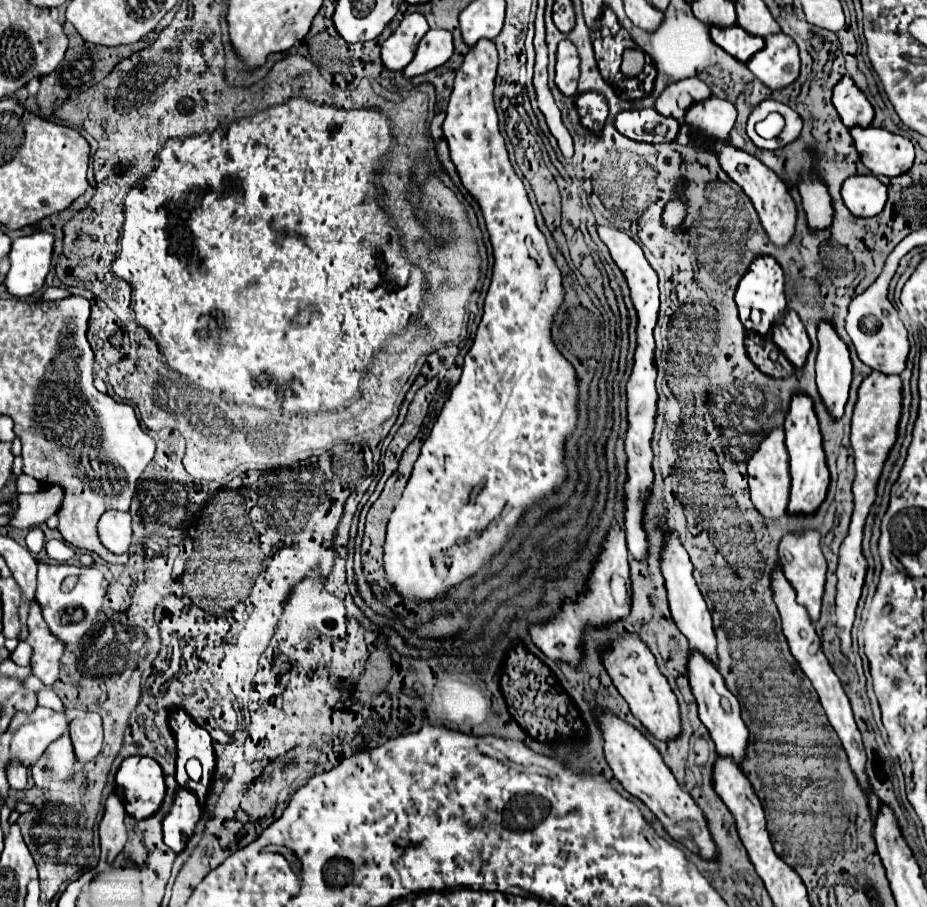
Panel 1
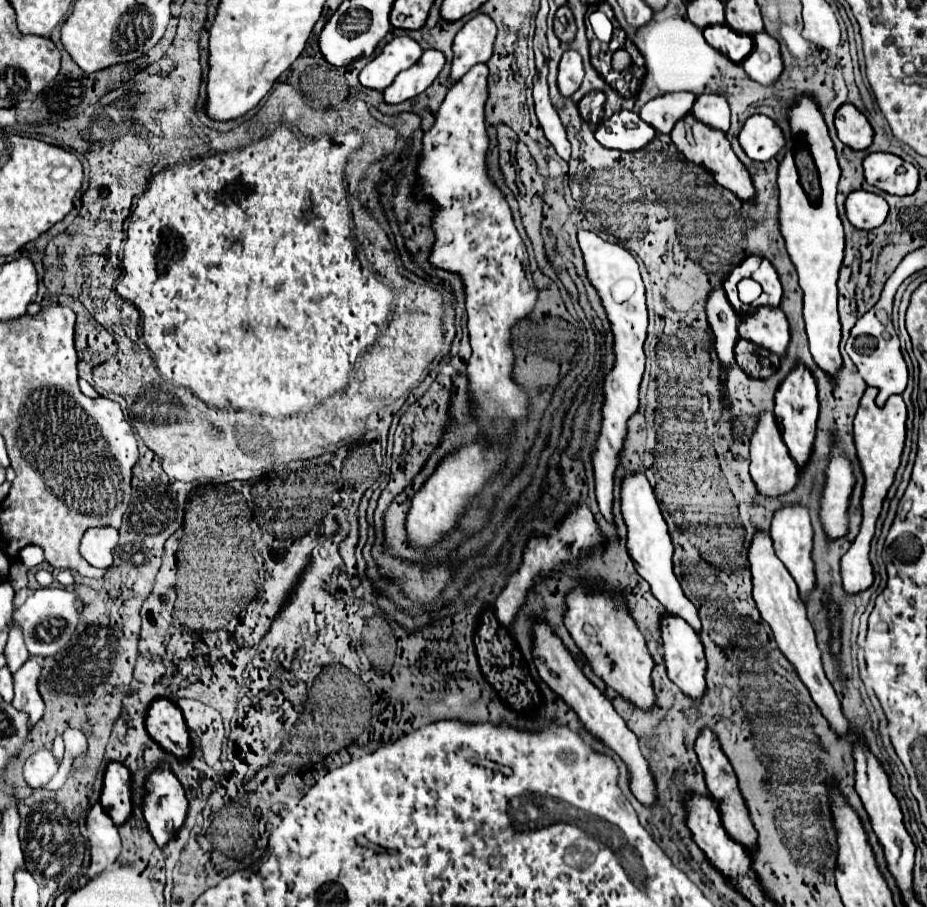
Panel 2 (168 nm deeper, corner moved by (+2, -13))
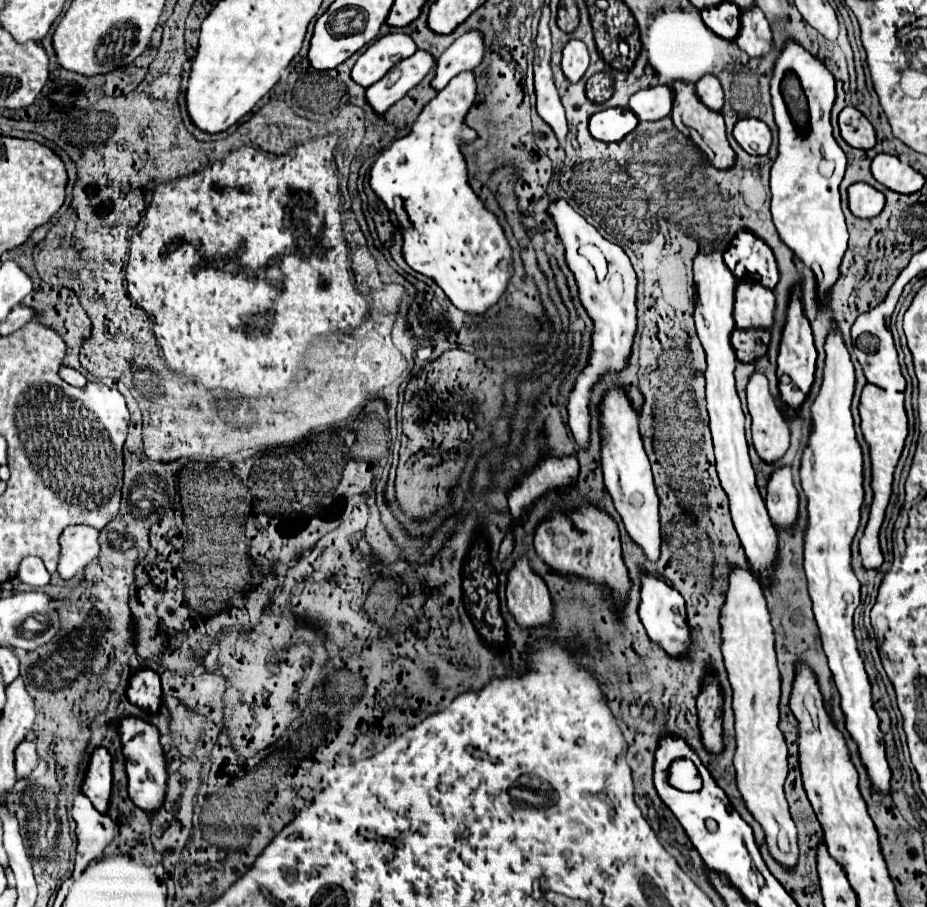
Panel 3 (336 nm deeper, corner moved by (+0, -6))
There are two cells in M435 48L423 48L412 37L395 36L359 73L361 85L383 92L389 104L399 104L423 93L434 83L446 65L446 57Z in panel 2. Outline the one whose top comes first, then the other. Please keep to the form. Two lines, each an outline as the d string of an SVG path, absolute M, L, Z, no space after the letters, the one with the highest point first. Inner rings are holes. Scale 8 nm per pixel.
M395 36L359 73L361 85L384 92L400 72L412 68L425 48L412 37Z
M425 48L412 68L400 72L383 95L389 104L399 104L423 93L434 83L446 65L446 57L435 48Z

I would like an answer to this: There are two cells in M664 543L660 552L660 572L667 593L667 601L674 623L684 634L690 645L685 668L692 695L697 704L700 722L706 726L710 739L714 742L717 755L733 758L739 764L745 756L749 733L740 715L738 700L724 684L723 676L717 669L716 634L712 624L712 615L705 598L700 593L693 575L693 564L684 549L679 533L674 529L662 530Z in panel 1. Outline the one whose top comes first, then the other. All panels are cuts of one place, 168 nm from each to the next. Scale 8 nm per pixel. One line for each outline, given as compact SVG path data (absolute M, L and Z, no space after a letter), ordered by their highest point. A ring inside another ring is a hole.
M674 529L662 530L664 543L660 552L660 572L667 593L667 601L674 623L680 632L687 638L690 647L703 653L715 665L718 664L716 653L716 634L712 624L712 615L707 606L705 598L700 593L693 575L693 564L688 552L684 549L679 533Z
M692 647L688 651L685 668L687 669L692 695L697 704L700 722L710 732L709 737L714 741L714 749L717 755L733 758L737 764L742 763L749 743L749 730L740 715L741 709L737 698L726 688L717 665Z

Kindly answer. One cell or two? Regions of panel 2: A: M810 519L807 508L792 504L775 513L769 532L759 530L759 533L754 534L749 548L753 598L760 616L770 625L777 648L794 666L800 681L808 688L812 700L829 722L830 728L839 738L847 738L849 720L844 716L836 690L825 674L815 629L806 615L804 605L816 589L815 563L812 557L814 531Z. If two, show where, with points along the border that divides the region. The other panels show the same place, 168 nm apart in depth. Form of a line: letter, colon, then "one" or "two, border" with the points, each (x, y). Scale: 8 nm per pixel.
A: two, border (769, 532), (772, 548), (777, 558), (792, 577), (797, 587), (799, 598), (803, 602)

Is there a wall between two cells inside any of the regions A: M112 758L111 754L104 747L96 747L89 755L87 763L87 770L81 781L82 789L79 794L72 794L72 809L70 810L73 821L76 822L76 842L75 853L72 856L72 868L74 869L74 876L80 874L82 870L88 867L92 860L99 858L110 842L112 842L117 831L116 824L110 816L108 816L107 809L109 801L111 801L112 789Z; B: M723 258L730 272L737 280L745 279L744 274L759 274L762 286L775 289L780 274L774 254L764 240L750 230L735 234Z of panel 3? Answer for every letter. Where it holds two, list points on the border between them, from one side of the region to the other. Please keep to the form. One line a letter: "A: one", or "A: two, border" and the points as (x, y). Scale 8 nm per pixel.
A: two, border (81, 793), (101, 813), (106, 813)
B: one

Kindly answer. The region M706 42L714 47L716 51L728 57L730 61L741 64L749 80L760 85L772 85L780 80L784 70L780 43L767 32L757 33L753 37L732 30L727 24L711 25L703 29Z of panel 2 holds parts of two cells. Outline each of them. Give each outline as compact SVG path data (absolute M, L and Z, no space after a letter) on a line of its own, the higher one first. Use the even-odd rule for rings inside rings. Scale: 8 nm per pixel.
M727 24L711 25L703 29L706 42L730 61L741 64L754 47L753 37L732 30Z
M767 32L753 36L754 47L750 56L742 61L749 80L760 85L772 85L780 80L784 70L780 43Z

